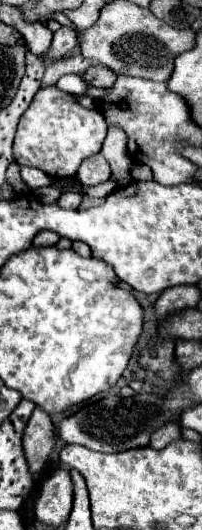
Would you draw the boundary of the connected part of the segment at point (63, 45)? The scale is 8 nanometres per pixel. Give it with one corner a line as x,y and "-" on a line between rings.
63,25
59,31
53,33
53,45
51,45
49,53
43,57
43,63
51,63
51,61
57,61
57,59
65,57
75,45
77,45
75,29

